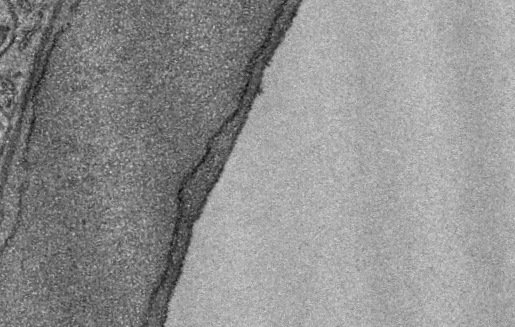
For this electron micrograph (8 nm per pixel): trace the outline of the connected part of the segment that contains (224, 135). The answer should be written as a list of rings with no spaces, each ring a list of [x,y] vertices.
[[[251,60],[248,77],[246,78],[246,84],[235,112],[221,125],[220,129],[214,134],[208,144],[206,151],[204,152],[202,159],[198,162],[198,164],[183,182],[180,190],[180,220],[178,219],[176,226],[177,236],[188,236],[188,238],[190,238],[191,227],[199,216],[207,194],[220,175],[224,162],[229,152],[231,151],[231,148],[233,147],[237,134],[245,122],[247,113],[252,104],[252,98],[259,91],[261,84],[260,76],[262,73],[263,64],[264,60]]]

